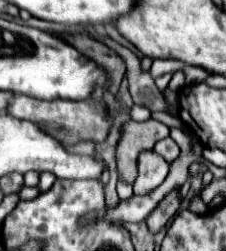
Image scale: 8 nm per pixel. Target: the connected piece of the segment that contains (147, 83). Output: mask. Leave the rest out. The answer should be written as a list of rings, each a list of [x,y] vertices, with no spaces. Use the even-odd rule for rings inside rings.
[[[104,38],[104,42],[116,50],[124,62],[126,62],[126,78],[128,78],[128,88],[130,88],[130,94],[132,94],[132,100],[134,104],[142,104],[142,106],[148,106],[152,112],[154,110],[164,110],[164,100],[160,96],[160,90],[156,88],[152,76],[148,72],[142,72],[140,68],[140,60],[136,58],[134,52],[130,52],[128,48],[120,46],[118,42],[110,40],[110,38]]]

